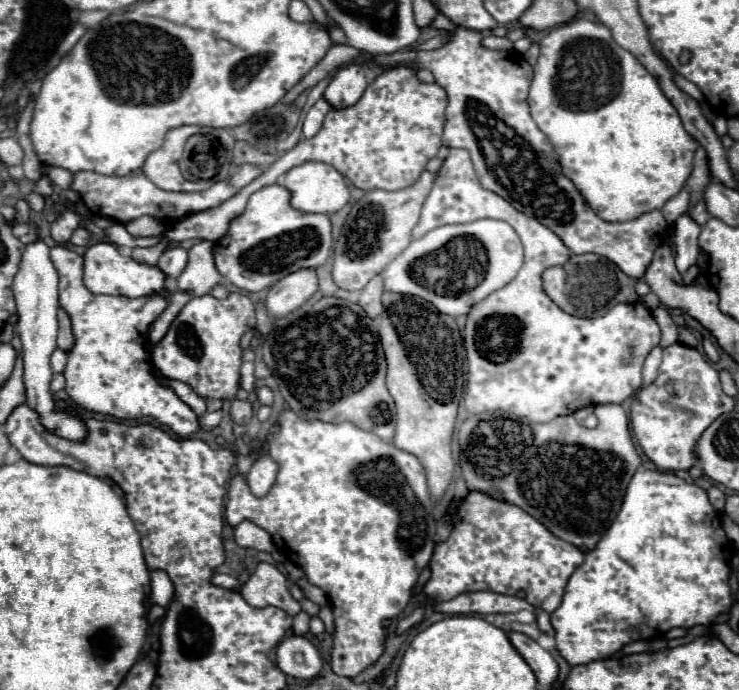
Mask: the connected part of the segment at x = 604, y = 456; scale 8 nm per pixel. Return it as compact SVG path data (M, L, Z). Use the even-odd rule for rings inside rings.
M597 405L595 413L599 419L595 429L579 425L573 415L555 417L549 423L531 423L529 419L521 419L507 411L469 417L459 427L459 461L467 487L521 507L539 519L553 535L577 545L585 553L591 551L617 517L629 479L641 465L641 457L637 455L629 435L629 423L623 407Z

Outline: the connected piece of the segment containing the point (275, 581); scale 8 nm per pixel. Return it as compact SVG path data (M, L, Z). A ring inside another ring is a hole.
M261 562L257 565L255 573L239 591L243 599L253 607L279 607L291 617L301 611L301 603L295 601L289 593L289 583L285 575L271 563Z

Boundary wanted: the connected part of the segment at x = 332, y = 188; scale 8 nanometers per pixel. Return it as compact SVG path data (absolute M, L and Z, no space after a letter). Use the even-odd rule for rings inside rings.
M305 161L303 165L297 165L287 171L283 185L291 191L291 205L305 213L335 213L349 201L349 189L345 183L345 177L327 163L319 161Z

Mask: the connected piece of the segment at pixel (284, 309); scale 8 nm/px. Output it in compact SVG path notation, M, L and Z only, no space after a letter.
M301 269L297 273L287 275L285 279L277 281L267 295L265 307L269 317L281 319L291 311L299 309L307 303L317 291L317 273L315 269Z

